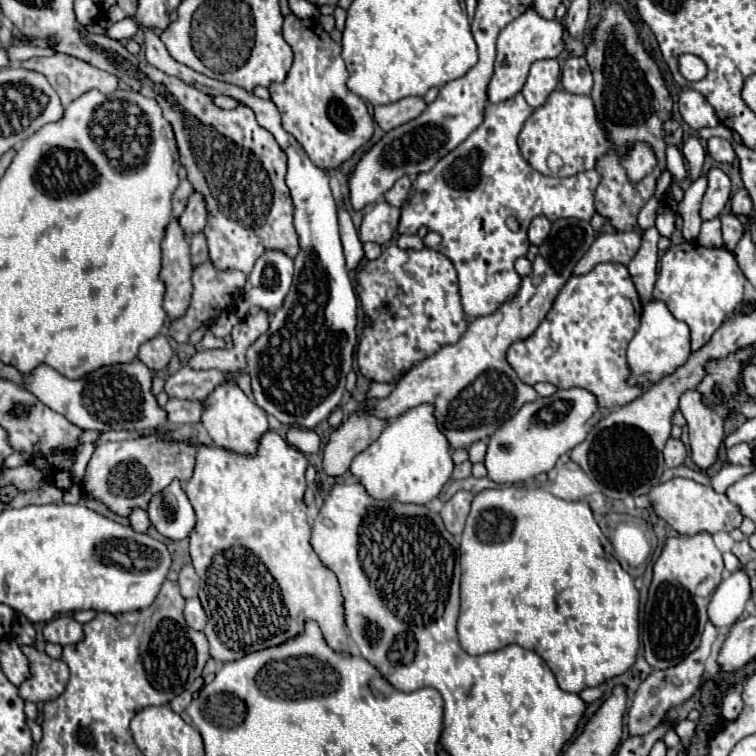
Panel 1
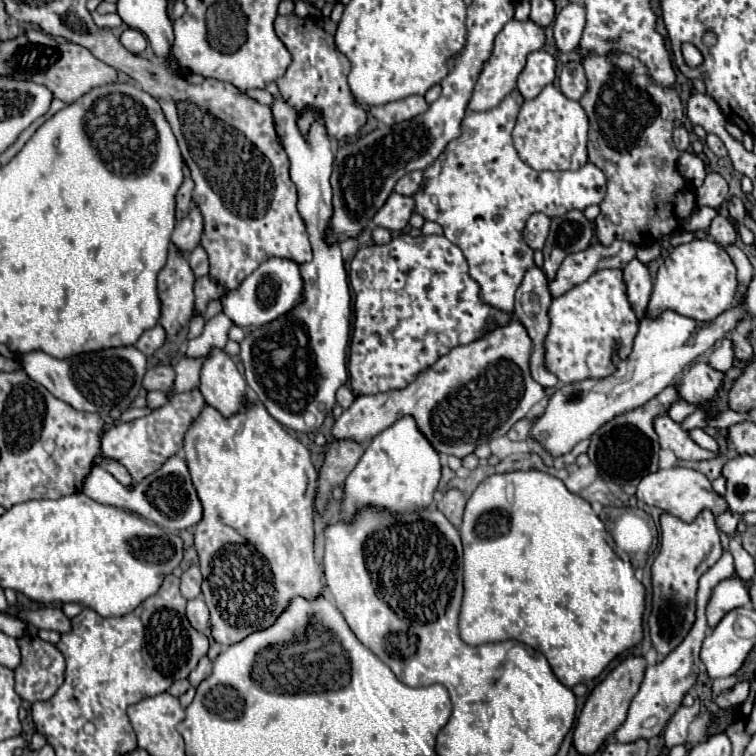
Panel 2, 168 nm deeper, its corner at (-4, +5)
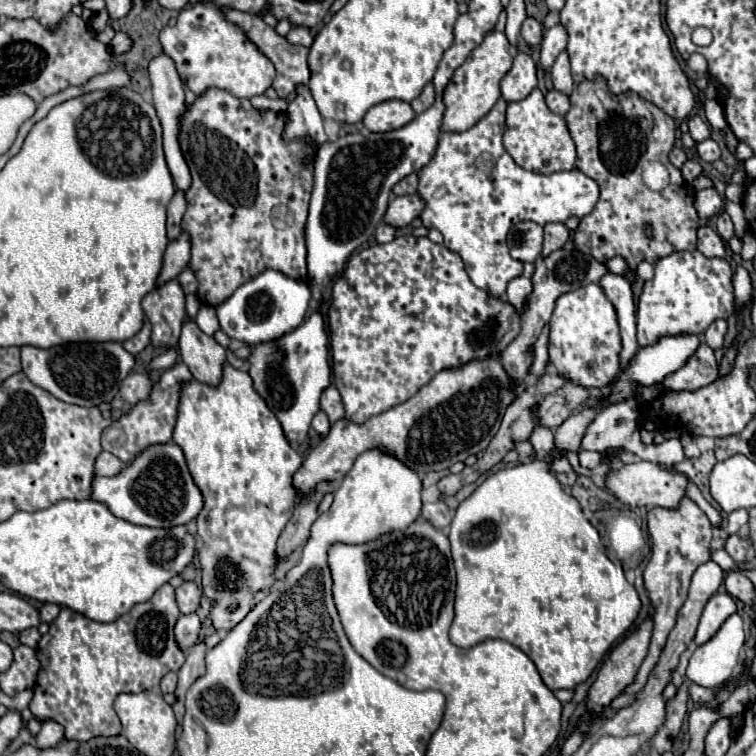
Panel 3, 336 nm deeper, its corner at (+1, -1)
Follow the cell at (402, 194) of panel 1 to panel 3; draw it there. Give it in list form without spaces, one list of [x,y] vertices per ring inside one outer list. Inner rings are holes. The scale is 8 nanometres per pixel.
[[[417,173],[407,175],[405,179],[401,179],[395,187],[393,187],[395,195],[409,195],[409,193],[417,193]]]

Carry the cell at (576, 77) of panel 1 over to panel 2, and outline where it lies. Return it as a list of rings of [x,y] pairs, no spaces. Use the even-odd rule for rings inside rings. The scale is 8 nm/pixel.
[[[570,61],[562,67],[560,73],[560,91],[568,97],[568,99],[582,99],[582,95],[588,89],[588,79],[582,67],[582,61]]]

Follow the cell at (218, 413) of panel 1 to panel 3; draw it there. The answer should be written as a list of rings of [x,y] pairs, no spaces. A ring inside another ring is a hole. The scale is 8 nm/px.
[[[191,317],[183,321],[179,337],[179,355],[197,381],[209,385],[217,385],[221,381],[225,349],[213,337],[205,335]]]

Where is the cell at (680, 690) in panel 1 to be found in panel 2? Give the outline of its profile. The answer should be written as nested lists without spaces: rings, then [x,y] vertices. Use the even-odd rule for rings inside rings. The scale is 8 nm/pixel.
[[[724,551],[724,555],[720,557],[720,561],[700,577],[700,587],[698,587],[698,597],[696,597],[696,609],[698,609],[698,621],[694,623],[694,629],[690,629],[690,633],[686,635],[686,641],[682,641],[682,645],[678,645],[678,649],[674,649],[674,653],[670,653],[662,663],[656,663],[652,667],[646,669],[646,675],[642,679],[642,685],[638,689],[638,693],[634,695],[632,703],[630,703],[630,711],[628,711],[628,719],[624,721],[624,725],[614,733],[614,739],[620,743],[630,743],[636,739],[652,739],[656,735],[660,735],[666,727],[666,723],[670,721],[670,717],[676,713],[676,709],[682,705],[684,695],[696,685],[696,677],[700,671],[700,647],[702,641],[708,633],[708,623],[706,623],[706,603],[710,599],[712,589],[734,575],[734,561],[730,551]]]

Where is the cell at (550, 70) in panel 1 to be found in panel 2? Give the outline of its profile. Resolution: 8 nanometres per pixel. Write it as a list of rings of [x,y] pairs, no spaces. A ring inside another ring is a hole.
[[[534,51],[528,55],[528,63],[518,77],[518,91],[524,99],[534,99],[546,85],[556,79],[556,59],[546,51]]]

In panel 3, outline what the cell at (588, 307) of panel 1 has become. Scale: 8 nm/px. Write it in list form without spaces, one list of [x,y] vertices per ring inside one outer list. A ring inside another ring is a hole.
[[[589,283],[577,291],[563,293],[555,303],[549,325],[549,361],[557,371],[561,371],[561,375],[589,389],[599,389],[613,381],[619,367],[617,357],[621,351],[621,337],[615,307],[597,283]]]

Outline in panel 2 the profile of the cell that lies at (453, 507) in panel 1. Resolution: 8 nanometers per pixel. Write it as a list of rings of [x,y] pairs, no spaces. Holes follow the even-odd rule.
[[[450,489],[444,493],[444,499],[438,503],[438,509],[446,515],[446,519],[454,525],[460,527],[462,525],[462,515],[464,515],[464,507],[466,507],[466,495],[460,489]]]

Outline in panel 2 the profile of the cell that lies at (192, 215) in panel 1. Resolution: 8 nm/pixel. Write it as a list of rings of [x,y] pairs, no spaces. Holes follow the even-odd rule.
[[[192,207],[190,213],[176,223],[172,241],[184,255],[188,255],[190,249],[194,249],[194,245],[200,243],[202,225],[204,225],[204,219],[202,219],[202,213],[198,207]]]

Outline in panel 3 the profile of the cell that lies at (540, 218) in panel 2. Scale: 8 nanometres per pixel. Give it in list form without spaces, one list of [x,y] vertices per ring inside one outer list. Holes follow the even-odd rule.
[[[521,221],[509,229],[507,247],[513,259],[521,263],[535,263],[541,257],[543,227],[533,221]]]

